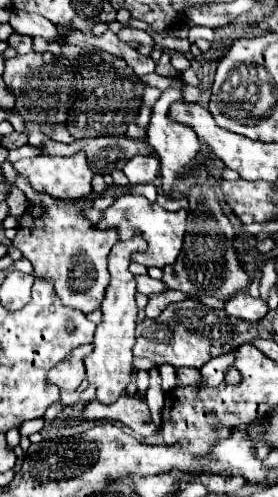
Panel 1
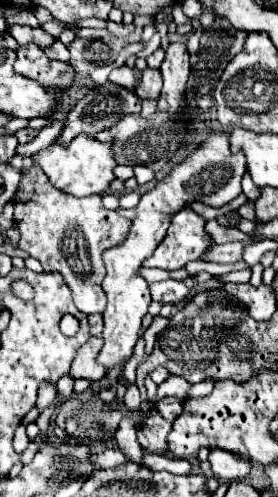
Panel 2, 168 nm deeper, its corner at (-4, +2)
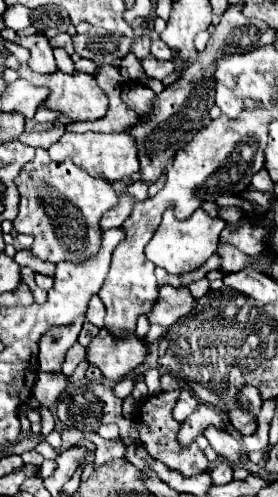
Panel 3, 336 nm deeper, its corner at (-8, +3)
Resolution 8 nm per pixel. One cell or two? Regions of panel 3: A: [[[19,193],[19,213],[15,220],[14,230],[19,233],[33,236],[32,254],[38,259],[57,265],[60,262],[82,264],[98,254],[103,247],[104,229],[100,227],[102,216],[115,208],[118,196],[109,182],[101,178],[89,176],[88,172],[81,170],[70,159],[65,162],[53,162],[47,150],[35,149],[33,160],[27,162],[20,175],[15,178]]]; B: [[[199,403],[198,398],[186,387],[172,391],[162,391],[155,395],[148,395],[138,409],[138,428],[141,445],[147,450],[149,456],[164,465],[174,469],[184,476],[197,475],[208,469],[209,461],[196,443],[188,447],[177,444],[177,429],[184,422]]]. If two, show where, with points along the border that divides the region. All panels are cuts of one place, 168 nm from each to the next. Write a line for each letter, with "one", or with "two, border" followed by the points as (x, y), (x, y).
A: one
B: two, border (181, 388), (172, 408), (172, 416), (179, 423)

